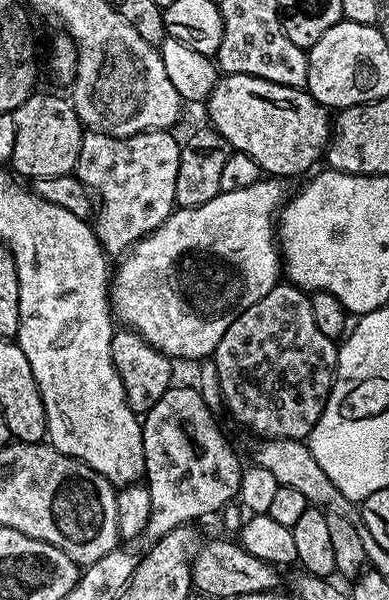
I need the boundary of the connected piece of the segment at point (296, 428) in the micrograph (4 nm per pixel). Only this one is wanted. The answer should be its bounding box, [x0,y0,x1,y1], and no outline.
[214,282,338,441]

